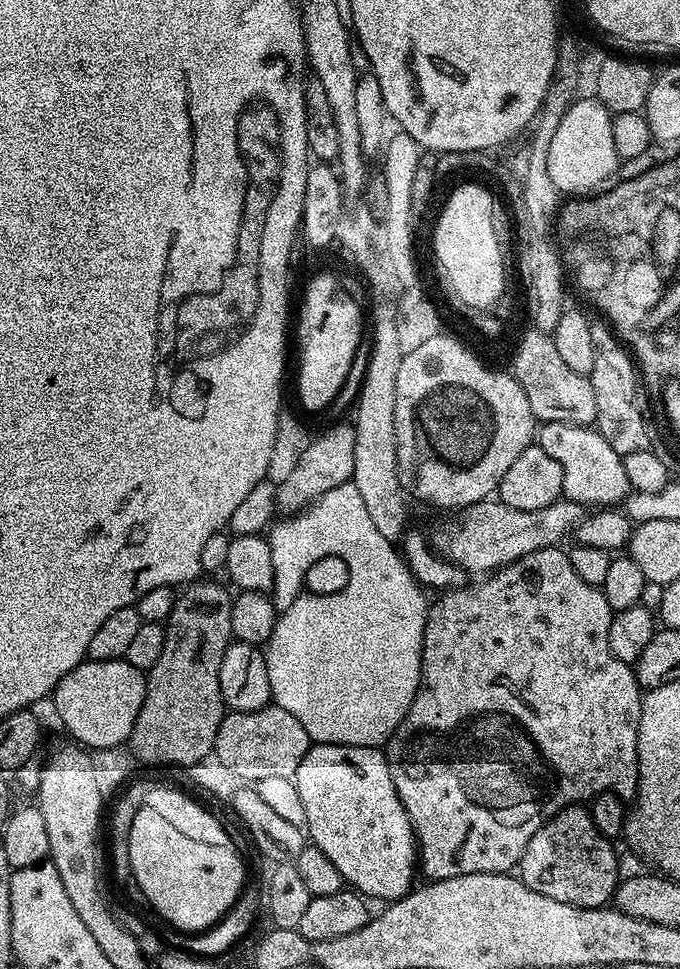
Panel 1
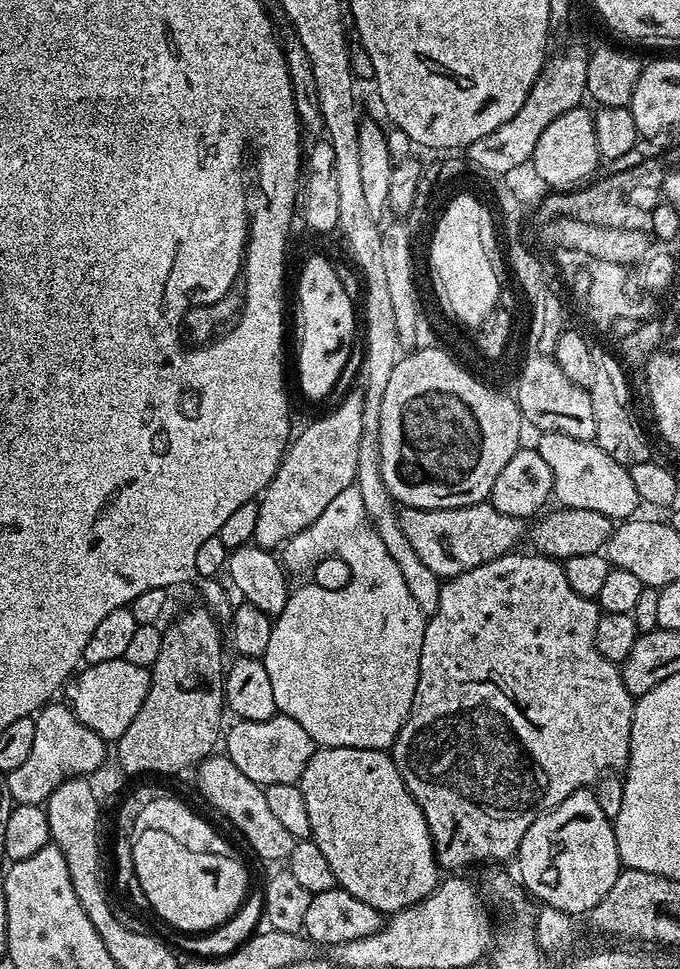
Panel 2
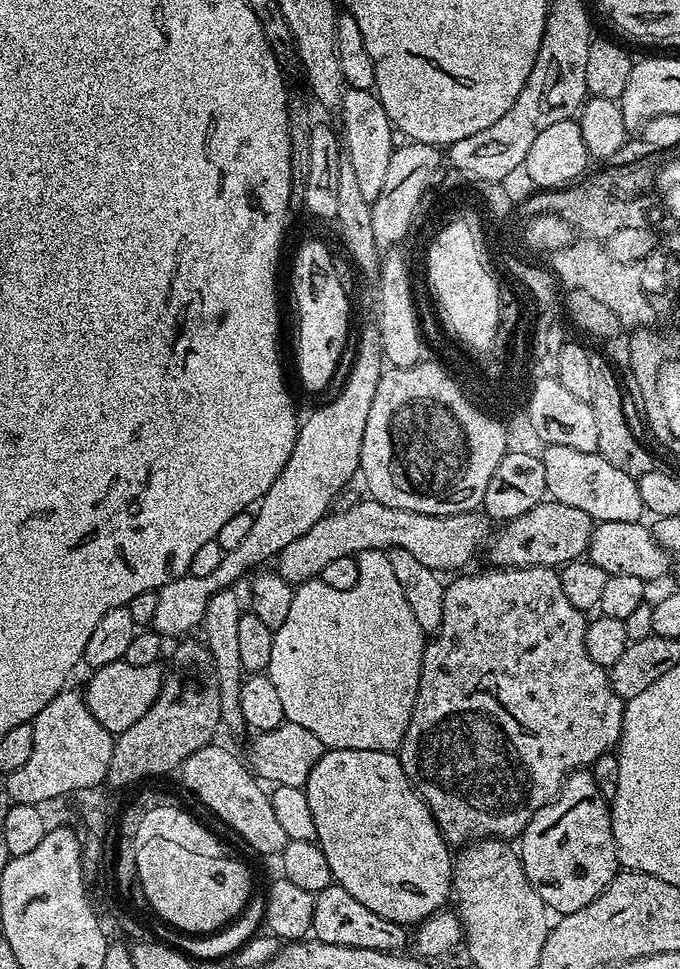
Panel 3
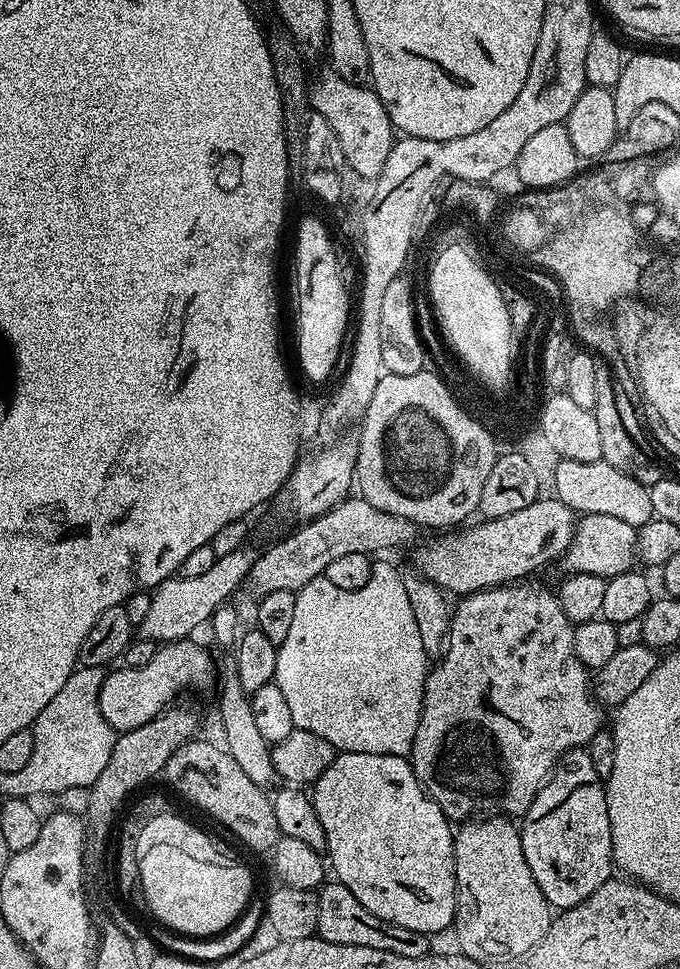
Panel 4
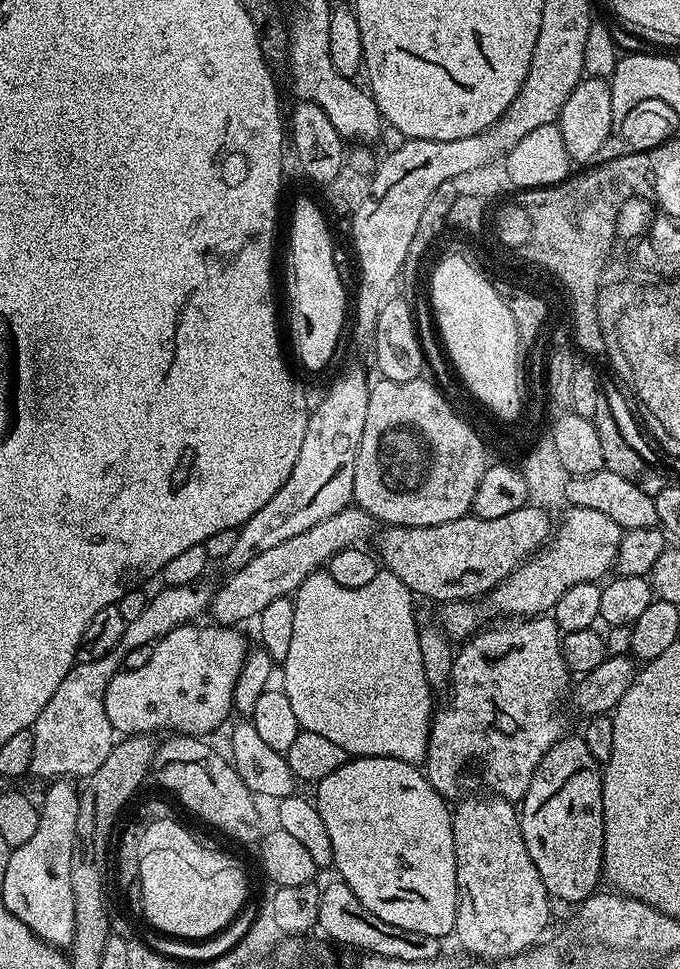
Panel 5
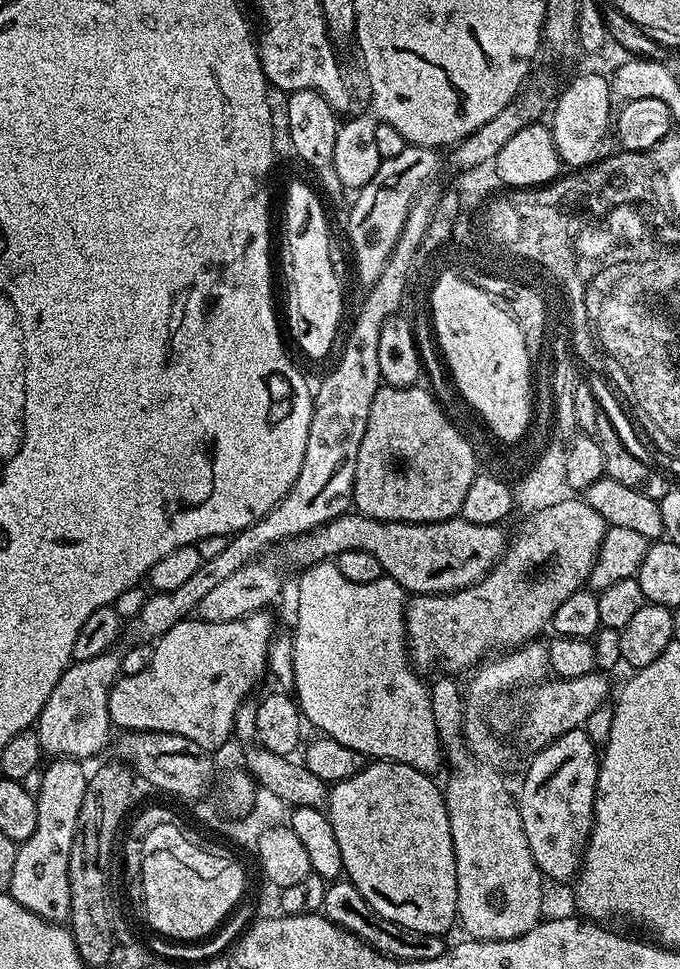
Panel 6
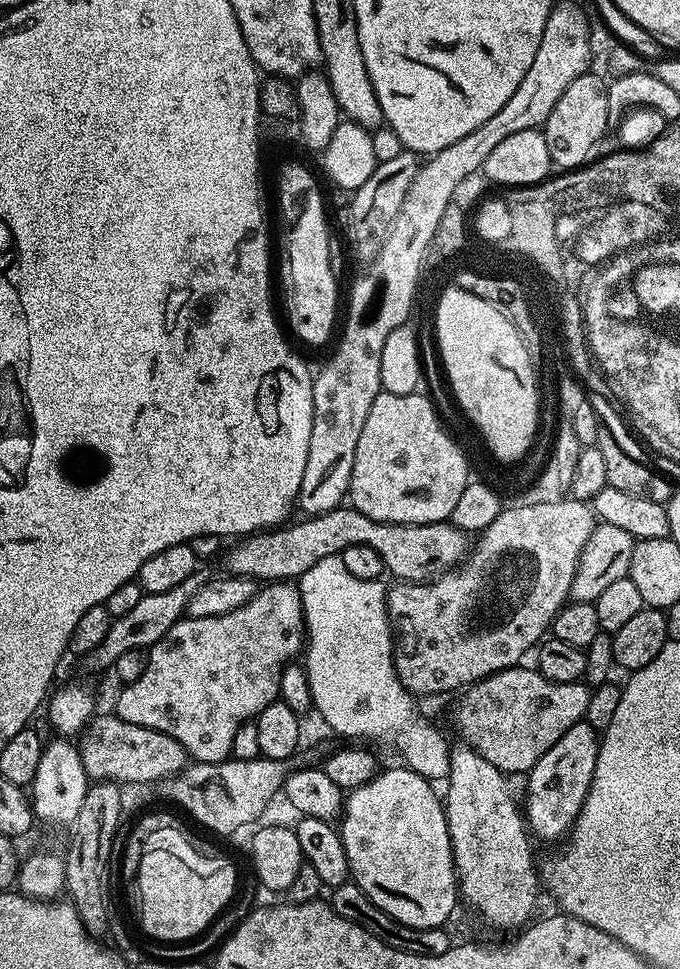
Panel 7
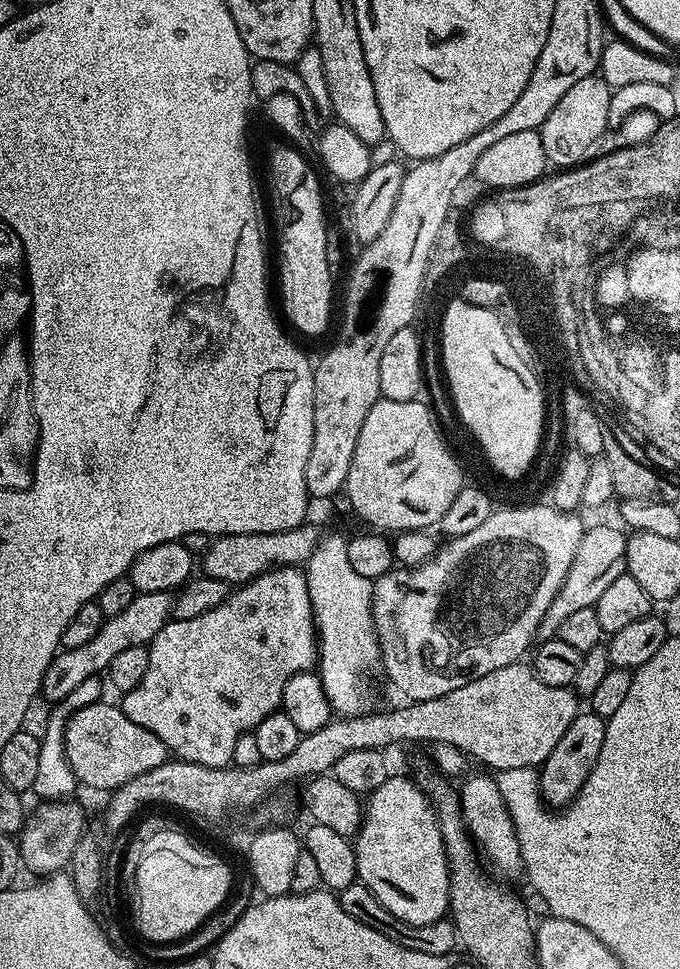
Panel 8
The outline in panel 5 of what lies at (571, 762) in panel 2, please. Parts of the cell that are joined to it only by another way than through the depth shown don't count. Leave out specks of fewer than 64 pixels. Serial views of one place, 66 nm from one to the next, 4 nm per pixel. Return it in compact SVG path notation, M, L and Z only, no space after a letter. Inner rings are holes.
M548 614L508 618L493 624L496 624L493 628L485 627L459 645L452 662L448 705L435 709L432 727L428 730L426 775L434 790L438 790L445 798L452 798L455 794L460 771L473 764L495 795L513 802L523 800L536 767L544 755L566 735L560 703L563 700L565 703L569 695L570 673L560 645L560 627Z

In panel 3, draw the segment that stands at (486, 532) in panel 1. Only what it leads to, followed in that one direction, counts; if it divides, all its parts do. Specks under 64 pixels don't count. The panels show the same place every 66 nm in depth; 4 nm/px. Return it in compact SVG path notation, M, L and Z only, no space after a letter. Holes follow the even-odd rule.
M371 498L363 499L358 501L357 504L350 505L345 512L329 511L327 516L319 520L310 530L306 530L306 534L302 534L302 538L294 538L294 542L290 542L290 546L286 546L286 550L280 552L278 573L288 584L295 586L304 584L307 580L317 579L320 571L329 562L334 562L334 558L359 557L361 552L395 550L398 548L414 554L414 558L418 558L418 562L430 566L435 572L447 574L447 572L453 571L452 573L455 573L460 570L455 570L455 568L460 568L463 564L468 564L475 558L476 551L484 543L486 543L485 545L489 543L494 532L493 521L480 510L463 512L453 516L435 516L434 514L418 514L414 510L398 510Z

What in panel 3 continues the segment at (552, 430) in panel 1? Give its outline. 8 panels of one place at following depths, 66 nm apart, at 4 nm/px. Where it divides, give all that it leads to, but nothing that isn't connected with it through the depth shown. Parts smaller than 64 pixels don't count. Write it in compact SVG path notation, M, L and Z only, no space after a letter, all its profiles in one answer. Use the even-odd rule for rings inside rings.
M550 444L543 449L542 459L546 470L547 495L566 506L578 506L578 510L590 514L594 522L637 522L645 515L642 494L637 477L622 474L618 466L610 466L599 452L574 450L574 446Z

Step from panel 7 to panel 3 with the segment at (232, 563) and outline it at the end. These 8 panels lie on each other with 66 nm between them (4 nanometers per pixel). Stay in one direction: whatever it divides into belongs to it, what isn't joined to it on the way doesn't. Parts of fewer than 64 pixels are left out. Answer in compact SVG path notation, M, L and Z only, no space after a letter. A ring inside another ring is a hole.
M545 498L540 501L538 506L534 506L526 514L518 518L507 521L504 528L495 533L492 548L492 564L498 568L533 568L542 566L543 568L559 569L561 566L570 563L571 560L581 559L588 551L588 543L592 540L592 530L594 521L590 514L578 510L578 506L566 506L562 502L551 498Z

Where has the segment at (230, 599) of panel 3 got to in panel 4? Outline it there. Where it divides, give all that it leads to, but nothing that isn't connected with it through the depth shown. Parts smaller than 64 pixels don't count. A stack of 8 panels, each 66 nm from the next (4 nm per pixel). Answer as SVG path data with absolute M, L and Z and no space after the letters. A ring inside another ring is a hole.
M223 604L215 610L210 619L210 627L212 626L212 634L219 648L224 650L220 654L217 653L217 679L216 684L220 692L218 694L218 712L220 714L220 722L224 732L224 746L234 762L250 778L250 782L254 782L258 787L267 789L271 780L277 779L274 770L274 762L272 761L272 750L267 740L262 738L262 734L258 734L258 726L254 726L254 716L252 701L249 695L242 690L238 675L238 662L235 646L240 636L240 627L238 628L238 616L230 604Z

